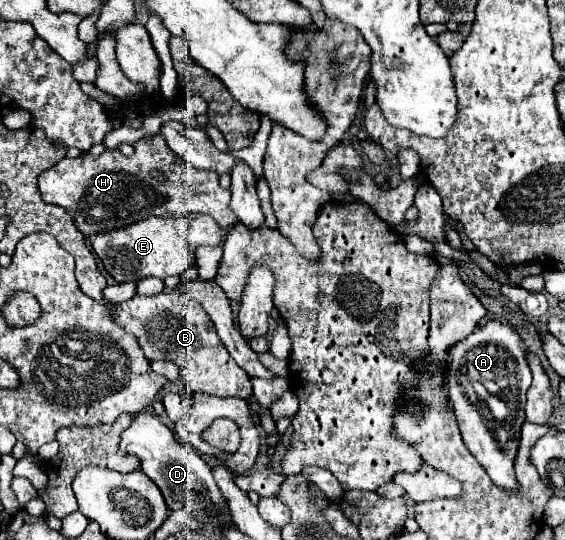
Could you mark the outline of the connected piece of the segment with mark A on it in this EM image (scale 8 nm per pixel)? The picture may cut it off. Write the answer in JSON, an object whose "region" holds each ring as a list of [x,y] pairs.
{"region":[[[487,321],[485,325],[471,331],[465,339],[449,347],[449,369],[447,369],[447,391],[449,403],[455,411],[457,425],[467,449],[485,467],[487,475],[501,487],[517,487],[513,473],[513,457],[517,455],[521,425],[525,421],[525,393],[531,387],[531,369],[527,365],[527,353],[523,339],[509,325],[501,321]]]}

